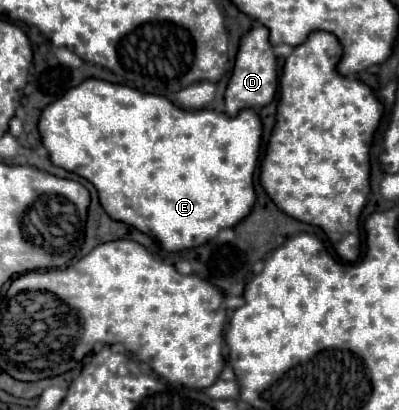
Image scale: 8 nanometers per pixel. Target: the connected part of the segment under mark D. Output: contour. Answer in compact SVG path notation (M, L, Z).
M254 27L248 33L242 35L232 77L228 81L226 93L224 93L224 113L236 115L240 109L248 107L264 107L274 99L278 87L278 75L276 75L276 57L272 53L272 45L268 41L268 29L266 27Z

